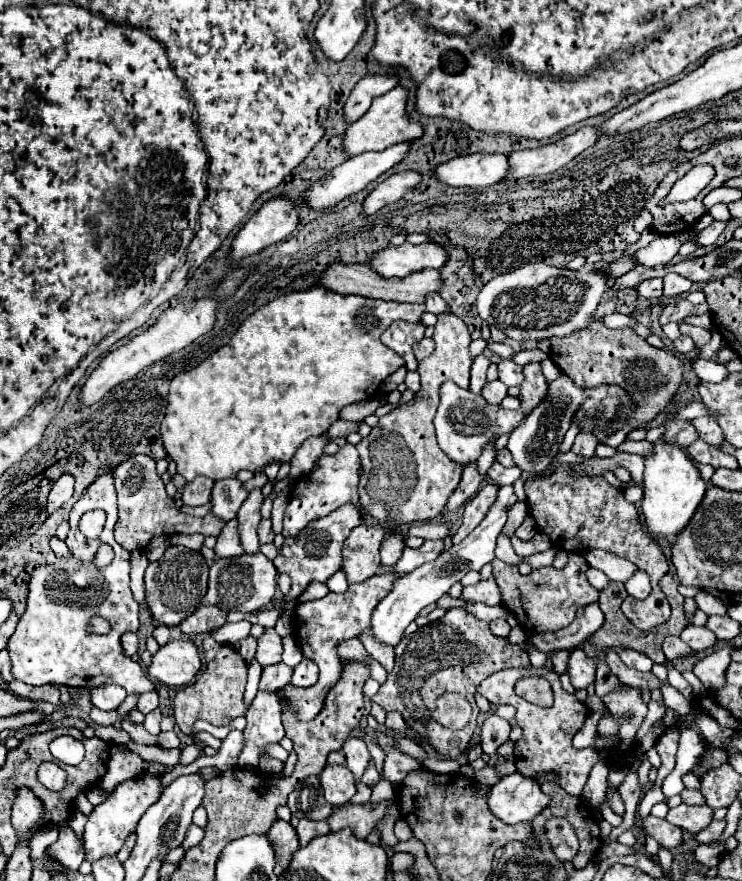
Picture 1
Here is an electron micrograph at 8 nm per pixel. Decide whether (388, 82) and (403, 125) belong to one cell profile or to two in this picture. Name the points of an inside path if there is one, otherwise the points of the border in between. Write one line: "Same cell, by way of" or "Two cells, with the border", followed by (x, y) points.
Two cells, with the border (349, 124), (363, 117), (370, 110), (372, 101), (376, 97), (385, 95), (388, 91), (399, 85)

